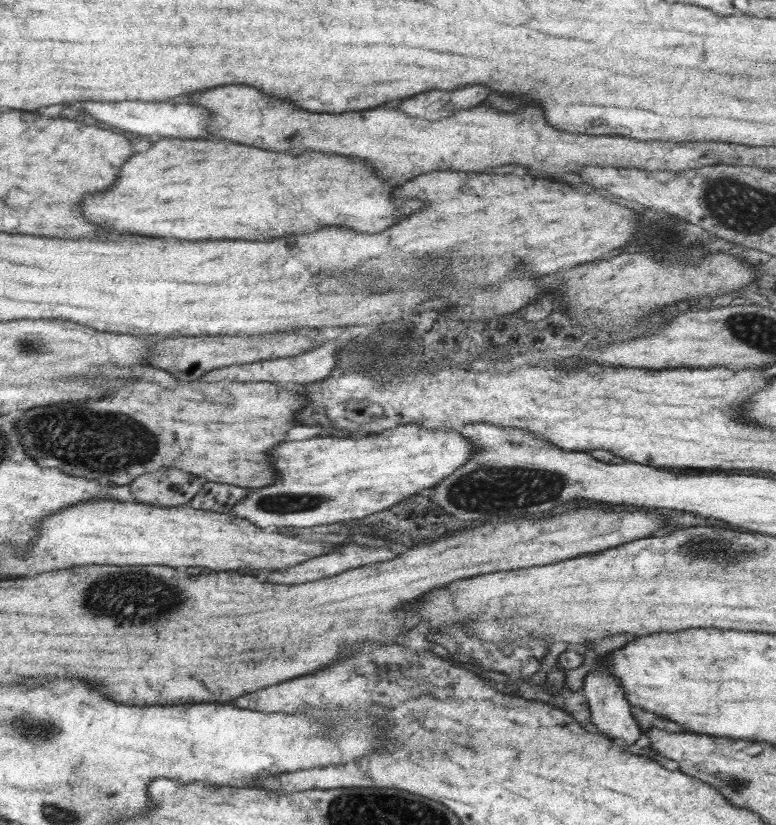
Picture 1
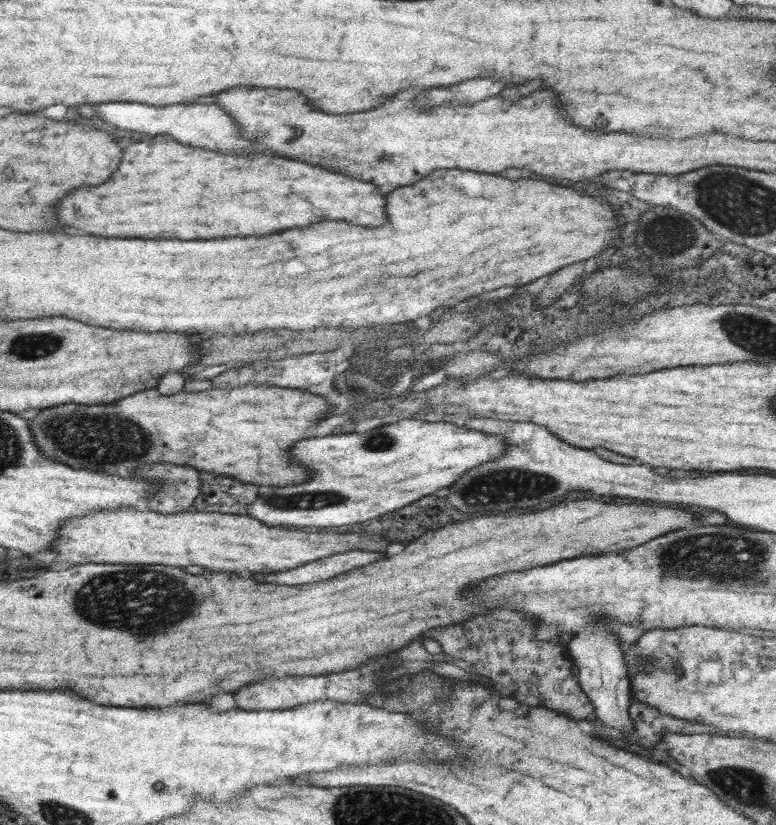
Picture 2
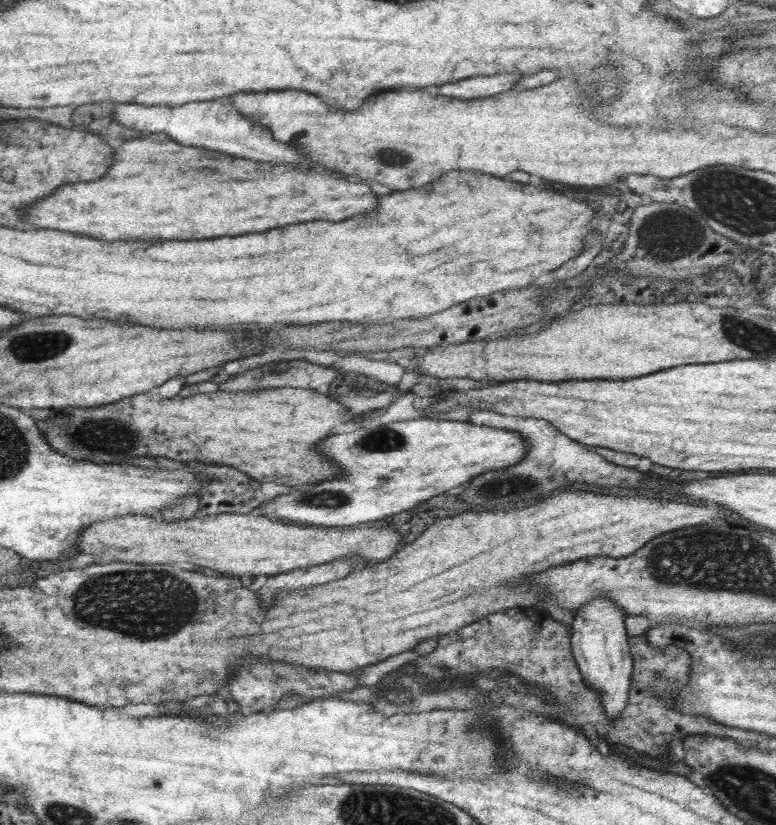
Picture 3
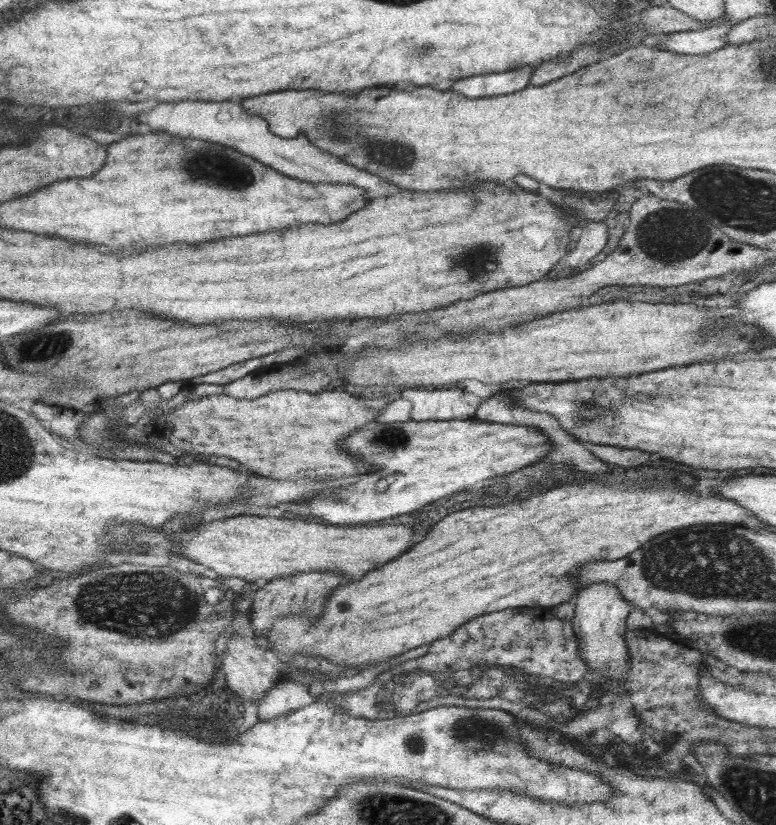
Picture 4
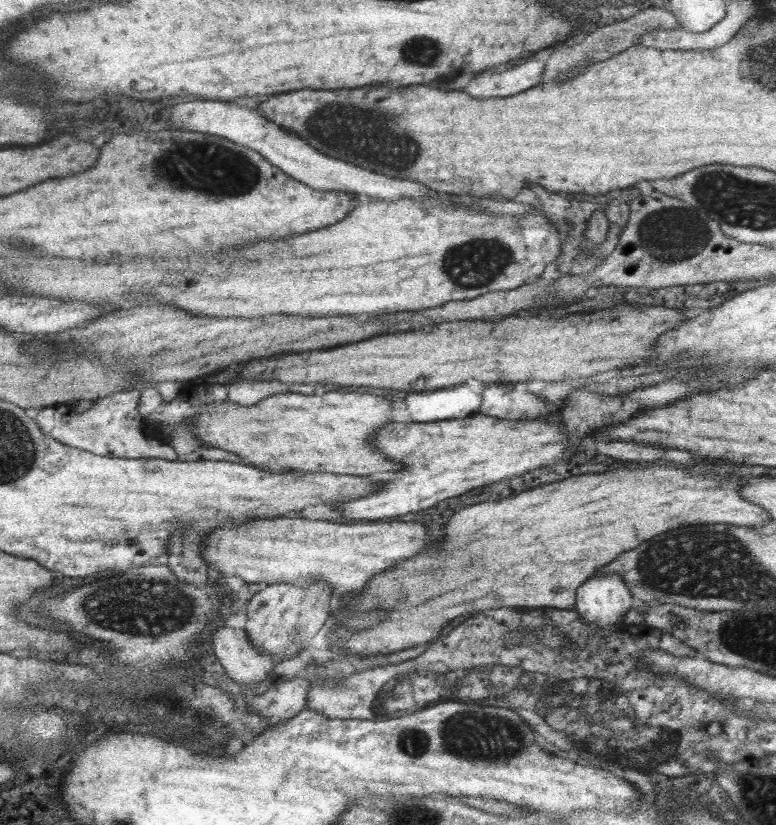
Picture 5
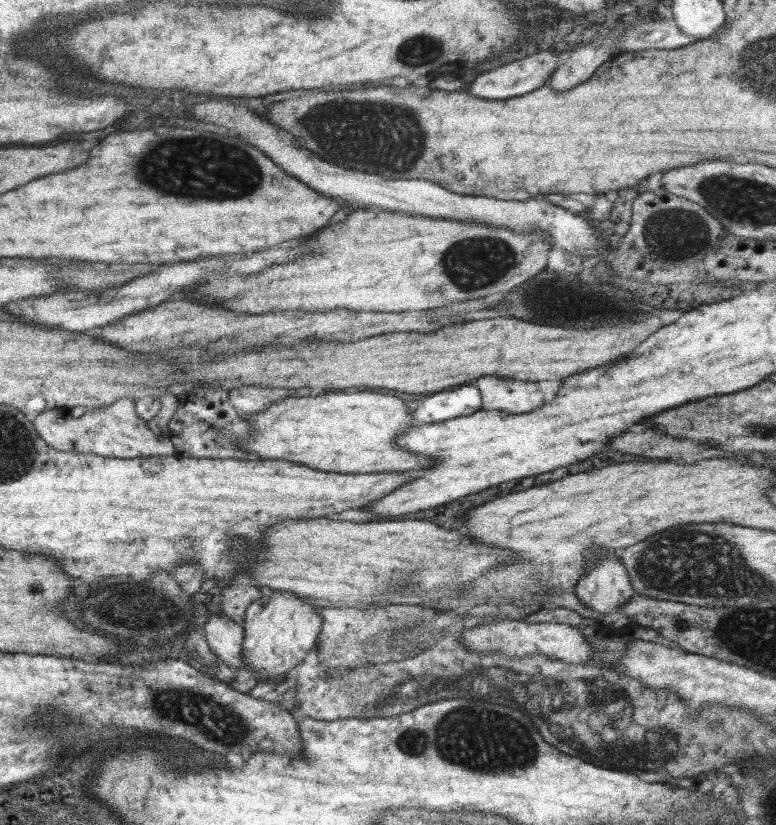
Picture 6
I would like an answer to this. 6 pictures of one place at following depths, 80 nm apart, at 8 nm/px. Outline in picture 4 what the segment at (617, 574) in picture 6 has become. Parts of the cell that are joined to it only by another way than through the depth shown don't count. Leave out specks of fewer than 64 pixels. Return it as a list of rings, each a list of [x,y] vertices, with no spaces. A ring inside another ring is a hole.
[[[593,582],[579,588],[572,627],[577,638],[579,654],[591,670],[621,682],[629,669],[629,654],[625,643],[626,617],[632,610],[630,603],[616,589],[616,584]]]

